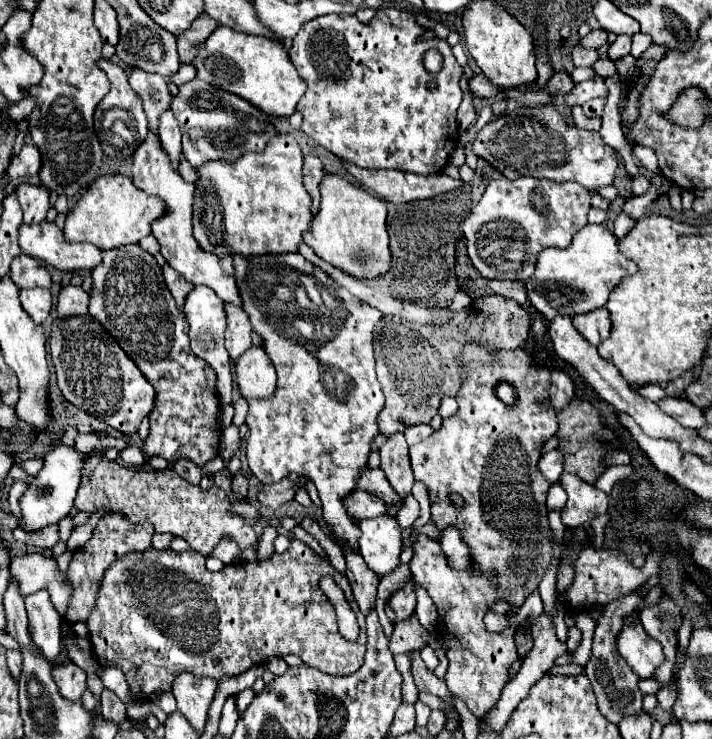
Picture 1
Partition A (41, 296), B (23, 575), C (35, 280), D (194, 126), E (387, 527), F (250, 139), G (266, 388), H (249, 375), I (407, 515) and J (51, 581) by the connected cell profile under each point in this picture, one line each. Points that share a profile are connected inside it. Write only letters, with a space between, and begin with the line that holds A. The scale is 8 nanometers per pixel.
A
B J
C
D F
E
G H
I

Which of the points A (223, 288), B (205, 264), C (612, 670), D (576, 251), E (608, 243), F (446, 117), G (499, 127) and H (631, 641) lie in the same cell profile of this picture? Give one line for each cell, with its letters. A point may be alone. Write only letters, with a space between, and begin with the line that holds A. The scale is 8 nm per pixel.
A B
C
D E
F
G
H

